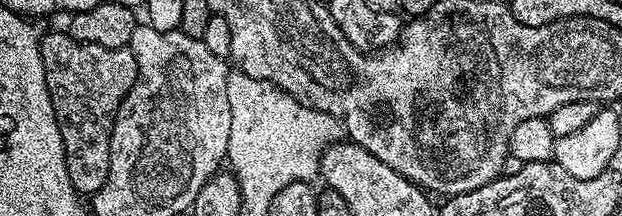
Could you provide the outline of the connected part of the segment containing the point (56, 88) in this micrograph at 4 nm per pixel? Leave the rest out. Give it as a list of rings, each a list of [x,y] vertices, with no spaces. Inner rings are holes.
[[[46,32],[40,38],[43,55],[43,71],[47,79],[47,95],[51,95],[51,107],[59,123],[59,135],[63,135],[63,147],[67,159],[67,175],[79,195],[98,193],[107,183],[111,171],[111,133],[113,122],[123,99],[137,82],[137,60],[133,50],[126,47],[95,47],[95,43],[79,43],[66,33]]]

